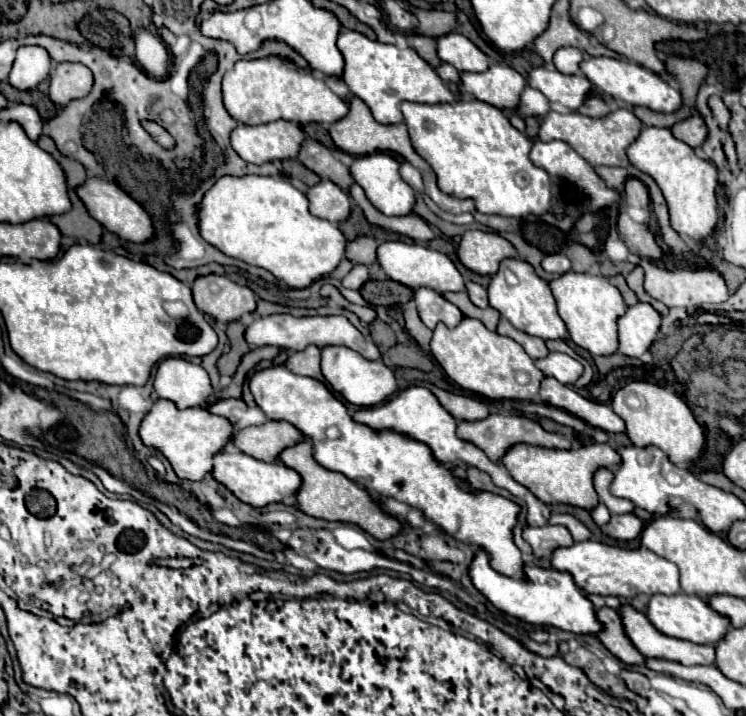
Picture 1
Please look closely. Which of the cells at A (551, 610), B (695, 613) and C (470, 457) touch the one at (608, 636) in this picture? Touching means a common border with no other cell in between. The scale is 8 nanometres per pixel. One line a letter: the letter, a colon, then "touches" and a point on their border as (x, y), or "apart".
A: touches (599, 621)
B: apart
C: apart

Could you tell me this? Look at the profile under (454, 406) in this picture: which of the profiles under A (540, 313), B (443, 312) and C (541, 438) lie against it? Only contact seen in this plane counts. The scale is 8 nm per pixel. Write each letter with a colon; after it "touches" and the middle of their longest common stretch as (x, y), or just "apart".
A: apart
B: apart
C: touches (475, 420)

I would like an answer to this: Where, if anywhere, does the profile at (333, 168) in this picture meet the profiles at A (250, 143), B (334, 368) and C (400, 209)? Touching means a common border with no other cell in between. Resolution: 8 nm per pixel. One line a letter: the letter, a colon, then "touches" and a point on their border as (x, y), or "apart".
A: touches (300, 147)
B: apart
C: touches (350, 173)

